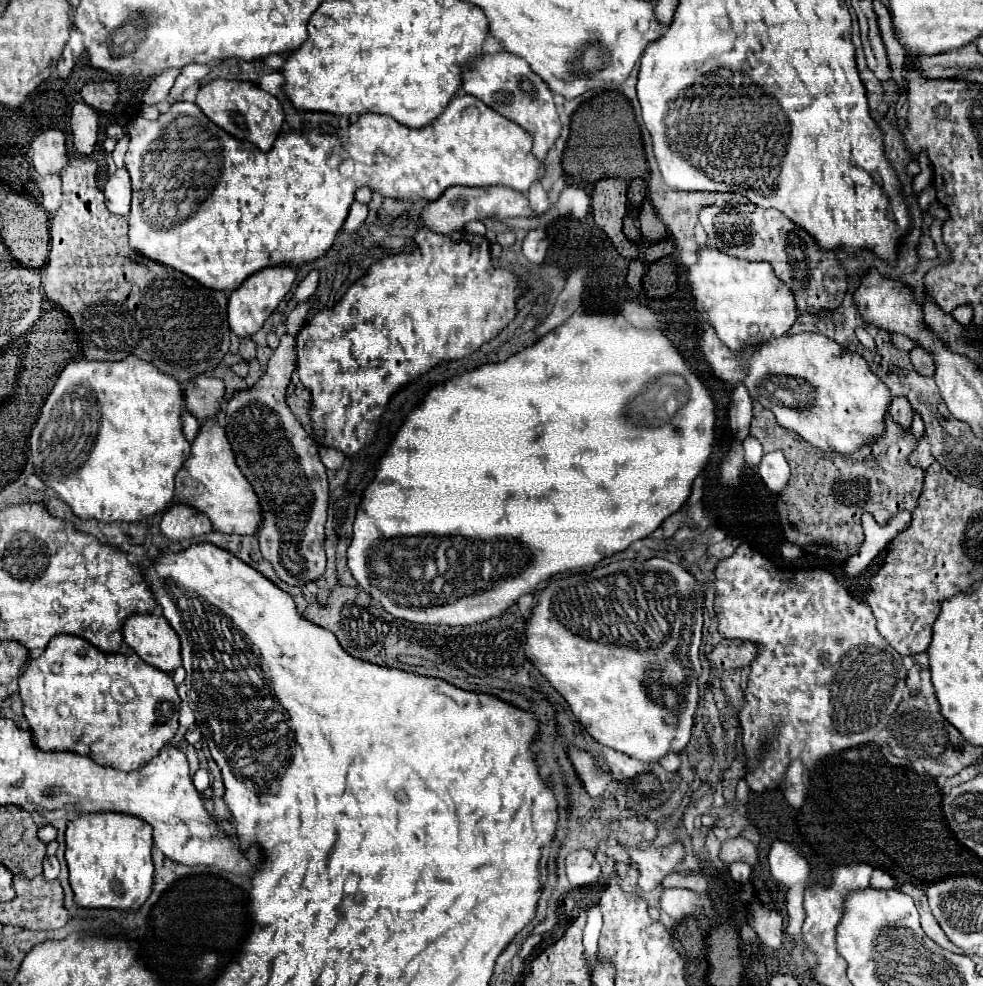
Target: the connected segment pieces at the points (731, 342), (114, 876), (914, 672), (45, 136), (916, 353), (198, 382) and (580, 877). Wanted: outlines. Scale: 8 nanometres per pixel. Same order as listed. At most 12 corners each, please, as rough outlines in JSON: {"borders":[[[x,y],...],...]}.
{"borders":[[[704,248],[688,268],[718,338],[784,336],[794,294],[768,262]],[[136,816],[68,822],[80,908],[138,910],[152,894],[152,828]],[[912,666],[906,684],[912,694],[920,690],[920,668]],[[40,132],[30,161],[40,176],[62,174],[68,162],[64,134]],[[924,348],[910,352],[912,364],[924,376],[932,376],[934,358]],[[198,376],[186,390],[186,410],[204,422],[224,400],[220,378]],[[574,850],[564,860],[572,886],[600,878],[590,850]]]}

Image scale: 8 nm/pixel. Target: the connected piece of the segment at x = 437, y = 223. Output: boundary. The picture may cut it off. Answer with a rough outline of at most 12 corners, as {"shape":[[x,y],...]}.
{"shape":[[508,186],[448,188],[422,212],[438,234],[484,218],[534,218]]}

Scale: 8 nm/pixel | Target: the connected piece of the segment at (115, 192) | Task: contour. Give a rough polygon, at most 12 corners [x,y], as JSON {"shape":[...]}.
{"shape":[[118,168],[104,186],[106,206],[112,214],[130,212],[130,176]]}

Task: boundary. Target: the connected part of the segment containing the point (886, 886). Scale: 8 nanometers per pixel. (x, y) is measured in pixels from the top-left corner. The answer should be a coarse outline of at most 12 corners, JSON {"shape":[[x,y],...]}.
{"shape":[[876,868],[870,886],[890,890],[896,886],[894,878]]}

